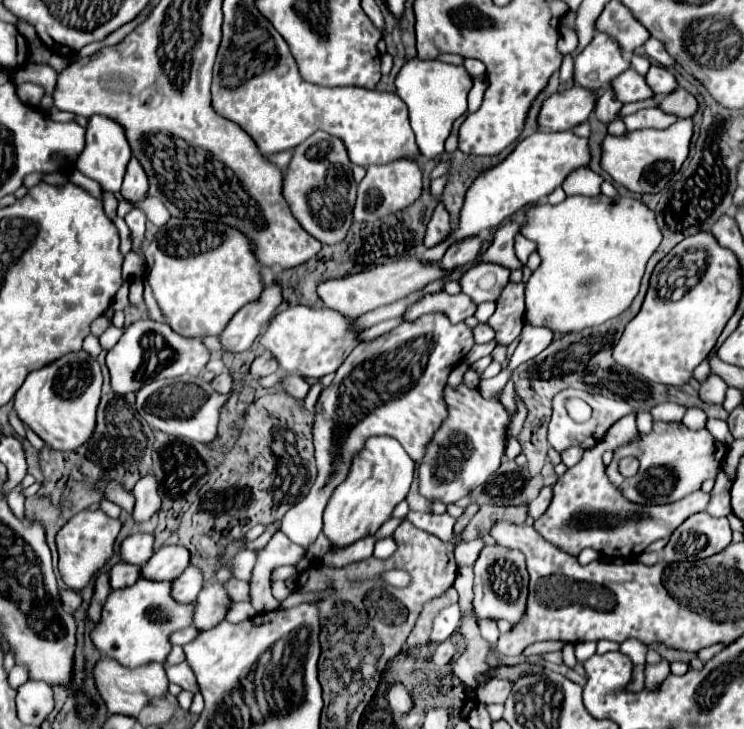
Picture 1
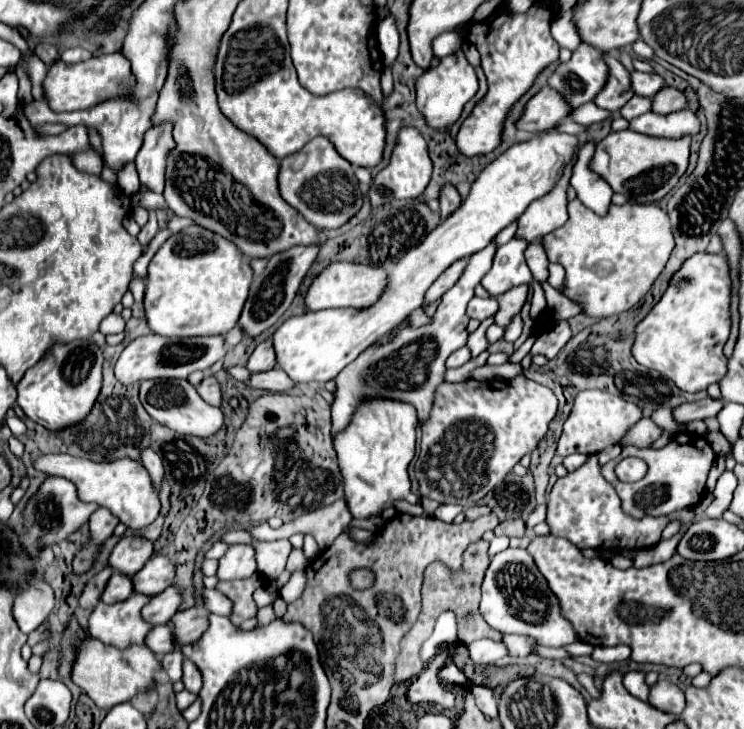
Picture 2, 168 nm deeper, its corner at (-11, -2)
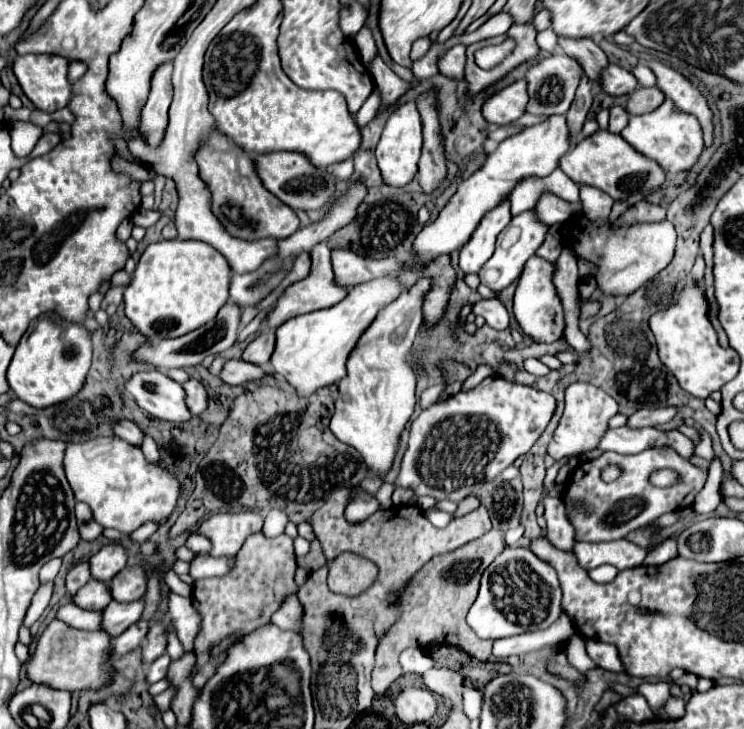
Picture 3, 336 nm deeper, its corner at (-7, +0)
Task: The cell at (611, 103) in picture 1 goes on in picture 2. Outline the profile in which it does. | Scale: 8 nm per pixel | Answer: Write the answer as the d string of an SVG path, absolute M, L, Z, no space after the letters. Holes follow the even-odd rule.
M604 53L604 59L610 69L610 77L606 81L606 87L598 93L594 103L600 109L606 111L618 111L628 99L632 99L632 89L630 89L630 73L622 67L618 57L614 53Z

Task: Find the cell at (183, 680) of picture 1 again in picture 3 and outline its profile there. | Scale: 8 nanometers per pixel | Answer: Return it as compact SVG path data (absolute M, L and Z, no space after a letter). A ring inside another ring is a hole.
M168 633L168 647L166 647L166 653L172 657L172 661L178 661L184 657L184 649L182 649L182 643L178 641L176 633Z

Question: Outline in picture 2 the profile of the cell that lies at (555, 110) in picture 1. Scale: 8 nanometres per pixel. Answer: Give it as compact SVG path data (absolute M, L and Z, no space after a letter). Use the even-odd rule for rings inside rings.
M542 87L524 107L522 117L516 121L516 129L520 131L548 131L560 119L564 119L572 109L566 105L562 95L550 87Z

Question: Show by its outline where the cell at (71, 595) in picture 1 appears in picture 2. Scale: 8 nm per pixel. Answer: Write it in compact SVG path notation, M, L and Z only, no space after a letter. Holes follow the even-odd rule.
M46 579L38 583L38 587L26 589L14 601L14 619L22 633L34 631L52 611L54 607L54 591Z

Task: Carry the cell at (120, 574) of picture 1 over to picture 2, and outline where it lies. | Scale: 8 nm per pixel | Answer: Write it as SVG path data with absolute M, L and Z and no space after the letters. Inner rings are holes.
M114 571L106 583L106 591L102 591L102 603L118 603L128 599L132 593L134 591L132 591L130 577Z

